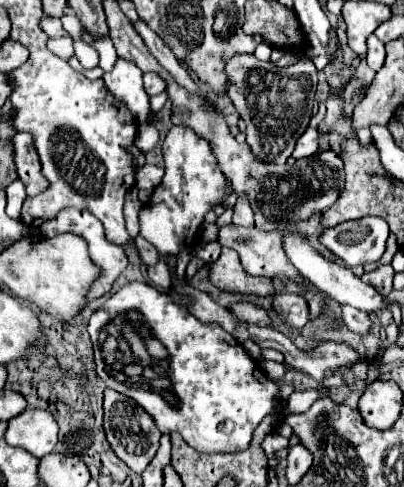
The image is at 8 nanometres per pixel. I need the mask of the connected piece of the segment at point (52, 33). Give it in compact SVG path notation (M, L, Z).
M43 17L41 19L41 27L45 29L49 39L63 35L63 27L61 27L61 19L59 17Z

